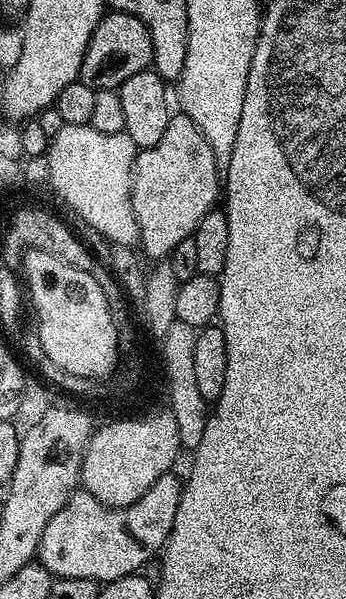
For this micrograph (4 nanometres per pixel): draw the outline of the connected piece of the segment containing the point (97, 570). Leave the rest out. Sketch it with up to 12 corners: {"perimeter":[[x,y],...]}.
{"perimeter":[[181,478],[111,509],[77,491],[46,523],[53,578],[131,577],[168,544]]}

